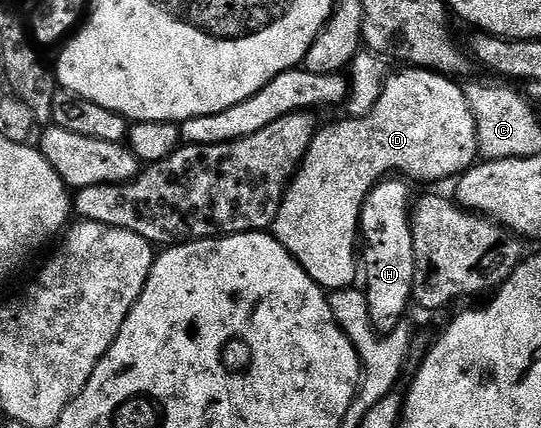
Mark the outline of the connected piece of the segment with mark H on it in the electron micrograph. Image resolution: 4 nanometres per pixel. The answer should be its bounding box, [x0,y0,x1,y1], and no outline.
[359,176,415,335]

